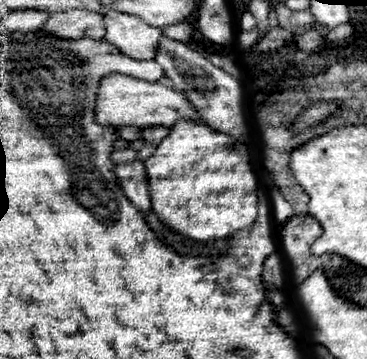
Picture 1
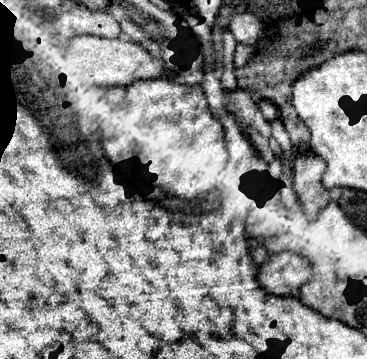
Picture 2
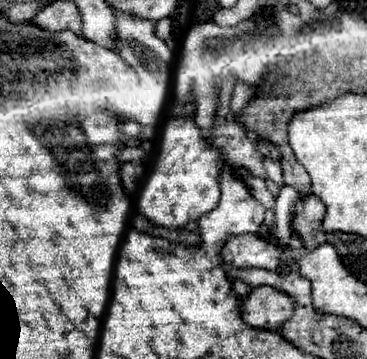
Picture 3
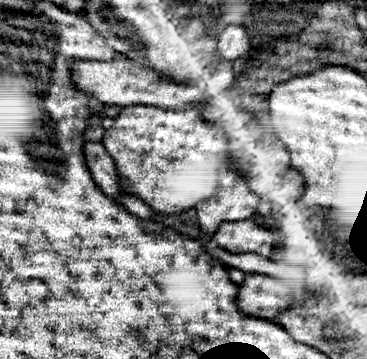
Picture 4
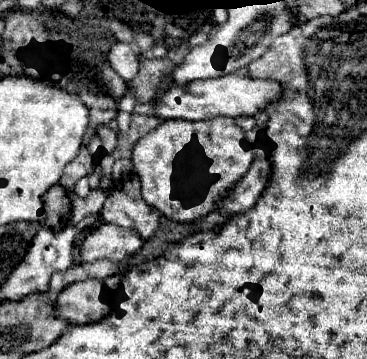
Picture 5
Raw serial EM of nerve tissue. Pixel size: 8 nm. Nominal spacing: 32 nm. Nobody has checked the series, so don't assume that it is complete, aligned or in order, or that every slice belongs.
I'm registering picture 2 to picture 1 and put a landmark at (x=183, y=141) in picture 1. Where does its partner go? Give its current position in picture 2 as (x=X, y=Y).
(x=141, y=97)

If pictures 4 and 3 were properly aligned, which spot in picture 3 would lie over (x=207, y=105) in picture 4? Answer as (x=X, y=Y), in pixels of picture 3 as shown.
(x=207, y=120)

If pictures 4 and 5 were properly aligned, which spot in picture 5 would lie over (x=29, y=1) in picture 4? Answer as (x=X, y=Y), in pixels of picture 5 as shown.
(x=337, y=19)

